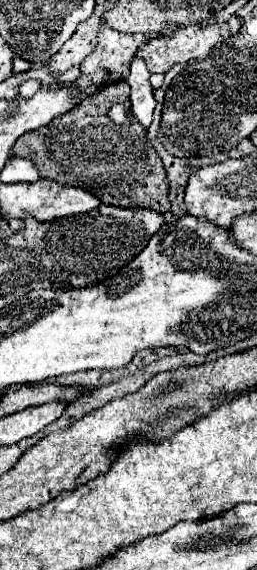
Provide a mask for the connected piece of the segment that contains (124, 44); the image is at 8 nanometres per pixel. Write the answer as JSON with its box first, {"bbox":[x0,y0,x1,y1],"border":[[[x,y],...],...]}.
{"bbox":[75,27,151,87],"border":[[[103,27],[99,35],[97,49],[81,63],[81,77],[75,81],[77,87],[85,87],[89,79],[105,79],[109,71],[115,71],[117,79],[125,79],[129,75],[129,65],[135,51],[147,41],[151,35],[123,35],[113,31],[111,27]]]}

